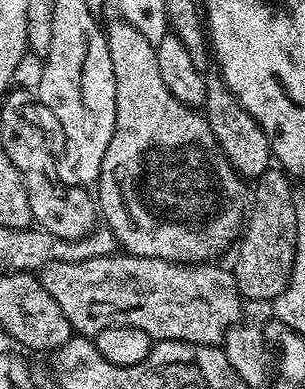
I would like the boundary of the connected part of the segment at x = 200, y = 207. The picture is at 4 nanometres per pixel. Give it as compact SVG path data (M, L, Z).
M116 20L110 26L107 26L107 37L109 39L109 51L111 52L111 64L113 65L113 71L115 72L115 132L111 136L111 144L107 144L107 156L103 156L103 168L101 169L101 176L97 179L95 183L95 201L99 207L100 217L103 219L104 225L108 226L109 230L117 238L117 245L120 247L124 253L134 254L135 256L143 256L144 258L158 258L159 260L167 260L168 262L176 262L178 264L209 264L217 258L225 249L232 247L234 243L240 239L243 233L243 227L247 221L247 186L243 181L240 174L233 169L233 166L227 159L225 159L225 154L219 148L219 144L215 140L215 136L211 132L209 127L209 120L205 117L204 113L198 112L192 106L185 106L179 100L175 100L175 96L171 96L171 92L167 92L167 84L163 84L163 76L159 76L159 60L157 59L156 49L147 42L146 37L138 31L138 29L133 28L131 24L125 22L124 20Z

